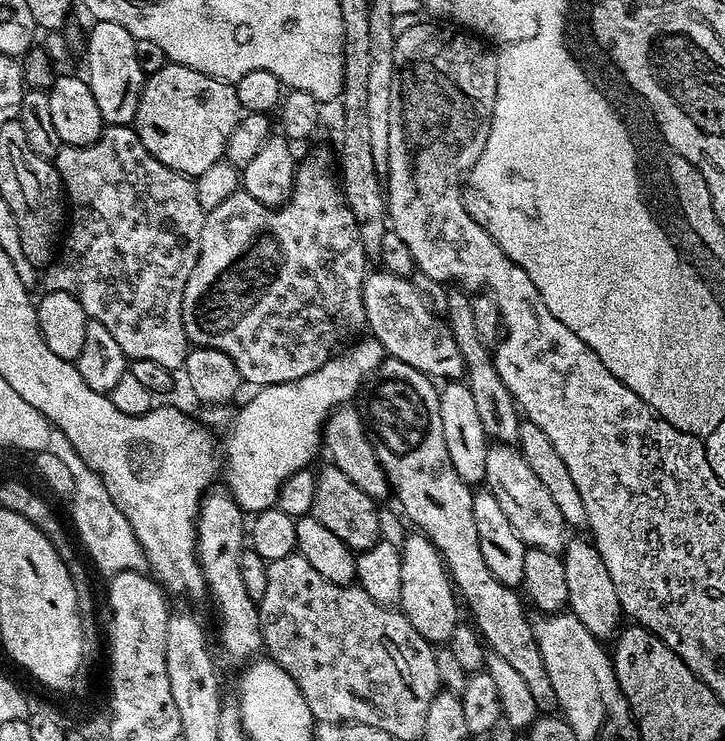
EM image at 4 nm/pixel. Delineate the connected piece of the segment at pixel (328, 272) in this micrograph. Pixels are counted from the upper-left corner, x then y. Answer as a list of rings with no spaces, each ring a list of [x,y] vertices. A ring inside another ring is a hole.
[[[301,163],[287,204],[268,208],[250,193],[238,190],[222,206],[206,213],[198,262],[190,270],[182,298],[186,338],[189,345],[226,354],[238,366],[245,385],[285,384],[306,378],[365,331],[364,277],[369,268],[360,228],[337,181],[335,184],[324,173],[322,165]]]

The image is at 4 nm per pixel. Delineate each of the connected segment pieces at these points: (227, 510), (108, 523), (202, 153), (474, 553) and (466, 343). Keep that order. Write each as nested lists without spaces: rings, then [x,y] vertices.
[[[227,491],[215,492],[205,495],[200,515],[196,517],[196,552],[204,571],[207,591],[216,599],[216,608],[220,611],[224,644],[234,659],[247,661],[259,653],[256,651],[261,651],[262,641],[260,610],[246,592],[240,573],[241,556],[246,551],[246,516]]]
[[[53,429],[47,442],[50,454],[57,455],[61,461],[72,466],[72,477],[75,490],[70,498],[72,503],[72,522],[90,559],[96,563],[100,572],[105,572],[105,577],[111,578],[117,572],[142,572],[149,571],[148,559],[144,556],[141,546],[136,540],[133,528],[126,522],[125,516],[116,509],[108,510],[104,516],[100,508],[109,509],[112,500],[105,484],[92,468],[86,466],[80,455],[70,446],[69,440],[61,431]]]
[[[169,62],[162,70],[158,70],[158,74],[145,79],[134,127],[142,146],[146,146],[146,150],[150,150],[150,154],[154,154],[158,162],[170,166],[170,170],[181,172],[186,177],[195,178],[202,174],[202,170],[207,170],[208,167],[214,166],[214,162],[221,160],[230,134],[234,126],[238,126],[241,115],[238,94],[231,83],[216,80],[213,76],[207,76],[193,68]]]
[[[409,371],[407,375],[408,384],[400,380],[382,381],[373,390],[372,401],[368,404],[371,431],[374,436],[376,431],[375,439],[380,439],[388,451],[381,451],[379,458],[391,491],[400,499],[403,515],[409,521],[412,519],[439,551],[455,589],[472,610],[471,623],[483,643],[495,655],[510,662],[526,682],[541,713],[555,713],[554,685],[550,683],[550,674],[546,674],[546,662],[542,662],[540,647],[532,632],[532,620],[524,613],[525,601],[513,589],[498,582],[482,558],[472,509],[474,492],[458,478],[450,454],[446,454],[446,438],[438,414],[440,394],[437,385],[421,373]]]
[[[463,290],[448,292],[446,323],[452,331],[452,337],[458,346],[460,356],[464,359],[466,383],[471,396],[474,397],[478,419],[482,421],[482,430],[488,436],[489,441],[495,442],[497,445],[519,445],[522,413],[517,408],[516,400],[510,394],[510,390],[506,390],[506,386],[498,374],[496,361],[489,345],[484,344],[482,338],[478,338],[478,330],[474,327],[474,310],[469,293]]]

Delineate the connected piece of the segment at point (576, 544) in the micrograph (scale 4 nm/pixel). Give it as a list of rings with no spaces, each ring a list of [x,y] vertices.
[[[572,538],[563,550],[562,559],[566,570],[567,611],[578,618],[578,622],[582,622],[582,626],[586,626],[586,630],[590,630],[596,640],[611,641],[621,631],[620,620],[624,611],[618,602],[618,590],[614,590],[610,570],[606,570],[606,562],[602,562],[602,554],[598,554],[591,539]]]

